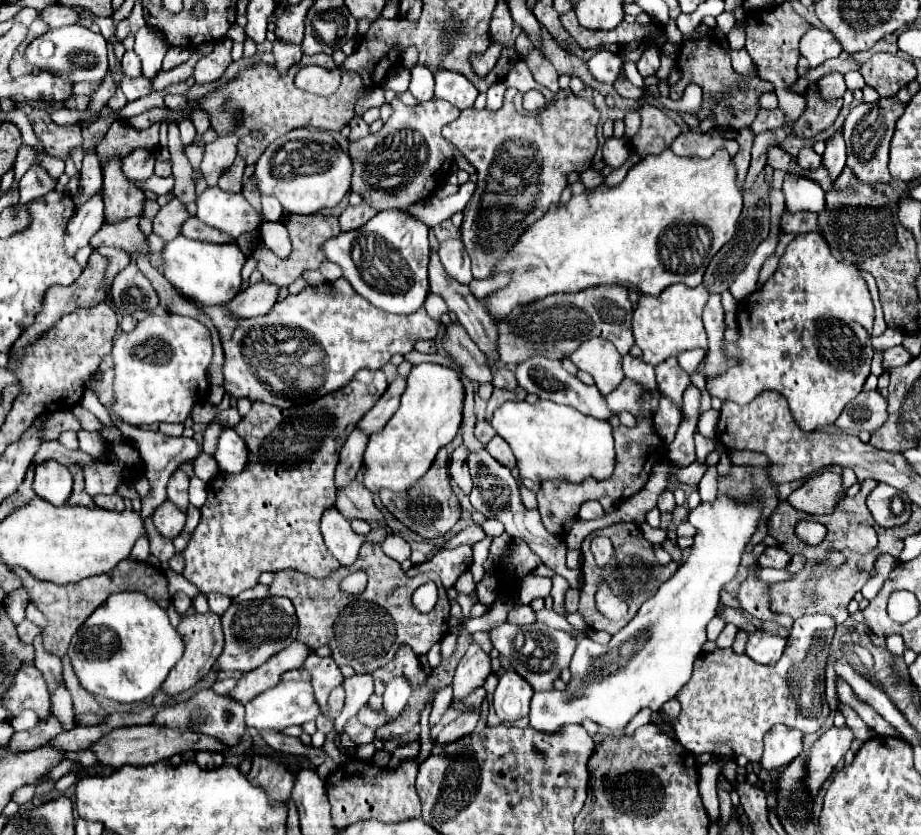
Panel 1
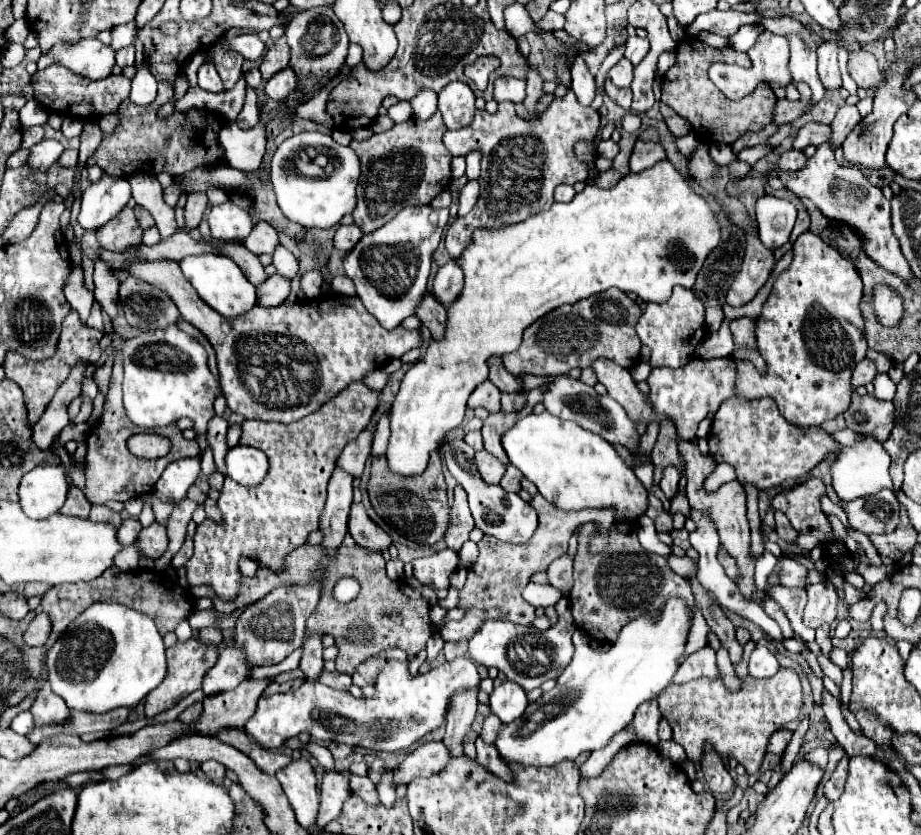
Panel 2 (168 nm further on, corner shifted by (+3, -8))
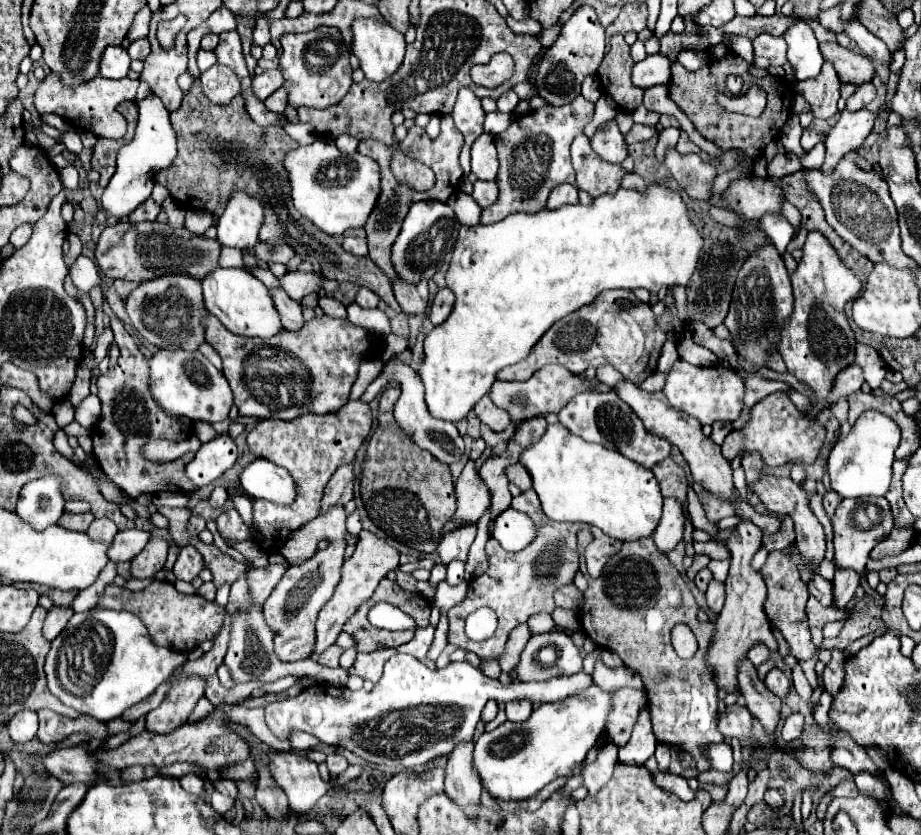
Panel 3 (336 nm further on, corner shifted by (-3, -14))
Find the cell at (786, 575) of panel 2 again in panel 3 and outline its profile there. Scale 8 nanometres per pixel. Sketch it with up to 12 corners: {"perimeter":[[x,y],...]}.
{"perimeter":[[822,575],[810,581],[810,595],[834,607],[834,585]]}

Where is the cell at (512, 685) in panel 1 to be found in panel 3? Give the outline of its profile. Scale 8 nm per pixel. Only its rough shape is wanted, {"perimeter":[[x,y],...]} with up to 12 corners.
{"perimeter":[[530,701],[506,703],[510,721],[524,721],[532,713]]}

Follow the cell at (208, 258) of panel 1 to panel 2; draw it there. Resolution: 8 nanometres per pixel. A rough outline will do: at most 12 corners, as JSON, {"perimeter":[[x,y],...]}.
{"perimeter":[[230,257],[180,261],[184,277],[220,315],[254,307],[256,287]]}

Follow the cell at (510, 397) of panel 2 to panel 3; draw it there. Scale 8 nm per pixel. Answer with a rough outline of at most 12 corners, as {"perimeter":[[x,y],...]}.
{"perimeter":[[544,417],[528,419],[516,429],[514,441],[522,449],[544,435]]}

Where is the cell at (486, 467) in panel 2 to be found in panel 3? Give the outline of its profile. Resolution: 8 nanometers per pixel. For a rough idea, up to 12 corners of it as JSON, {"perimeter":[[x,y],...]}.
{"perimeter":[[474,463],[454,483],[456,513],[442,535],[476,525],[488,509],[488,489]]}

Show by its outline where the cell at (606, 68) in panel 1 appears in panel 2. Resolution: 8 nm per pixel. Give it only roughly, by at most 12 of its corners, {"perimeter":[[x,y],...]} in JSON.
{"perimeter":[[620,59],[606,75],[616,87],[630,87],[634,65]]}

